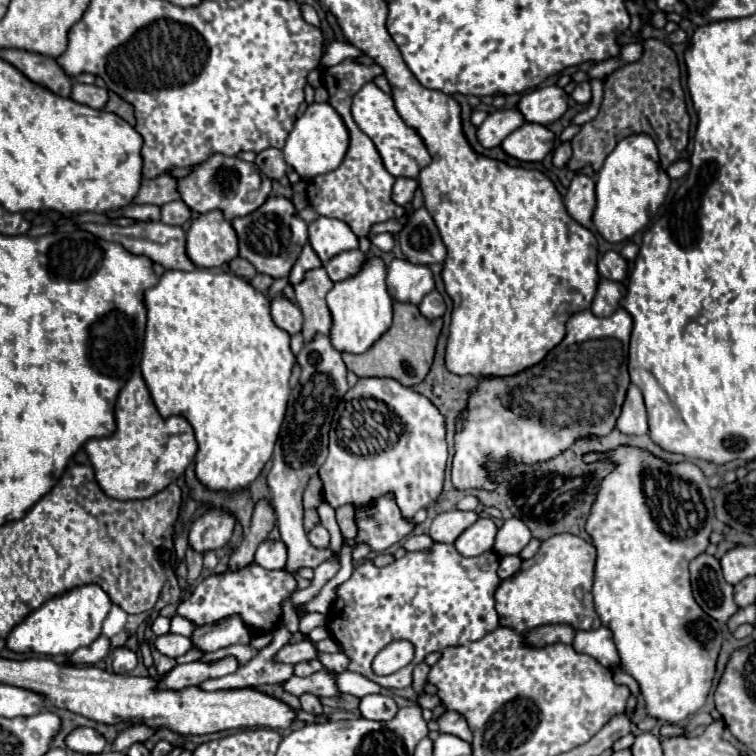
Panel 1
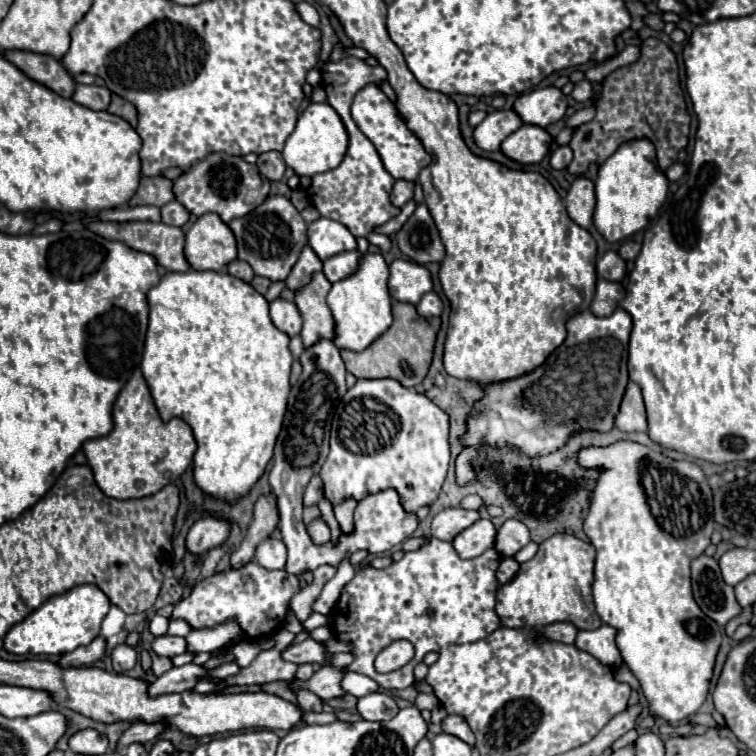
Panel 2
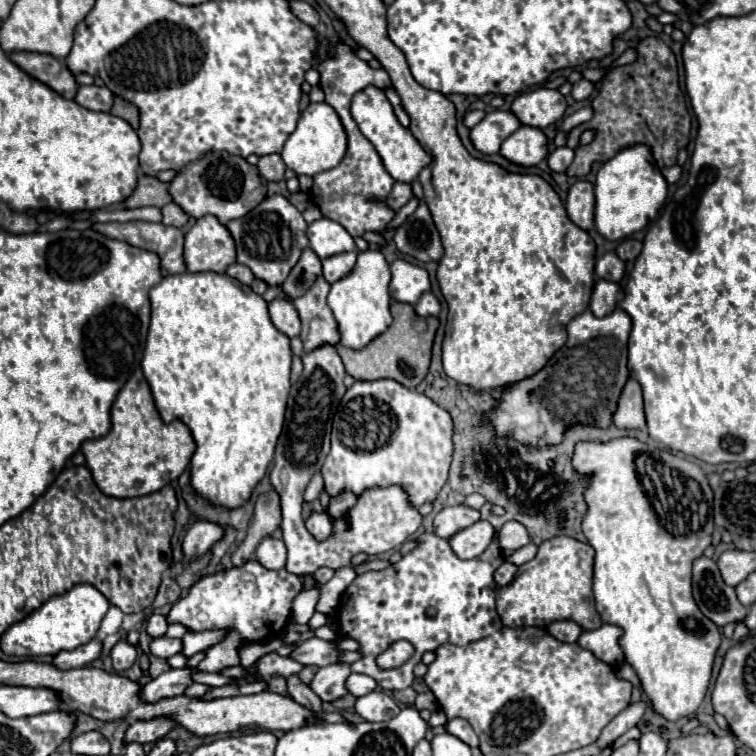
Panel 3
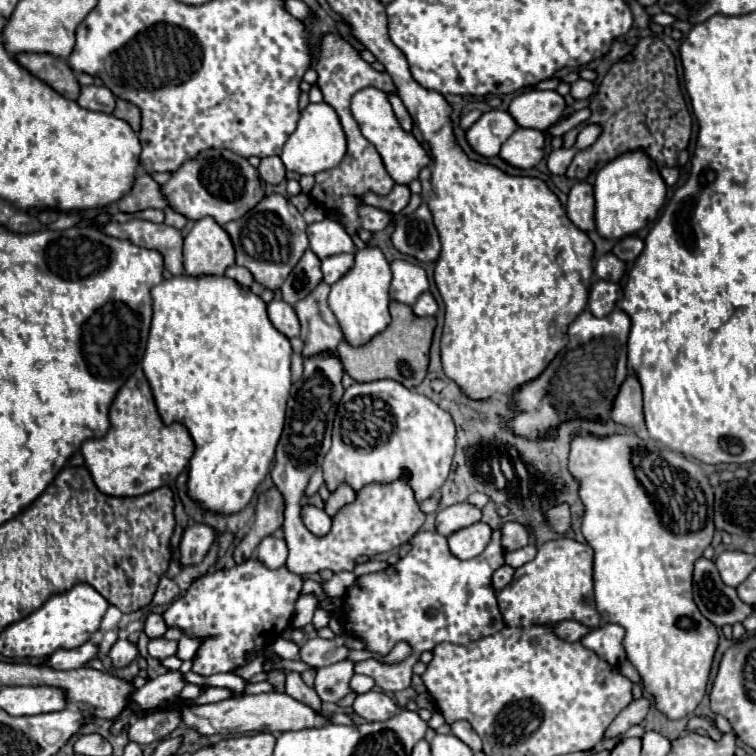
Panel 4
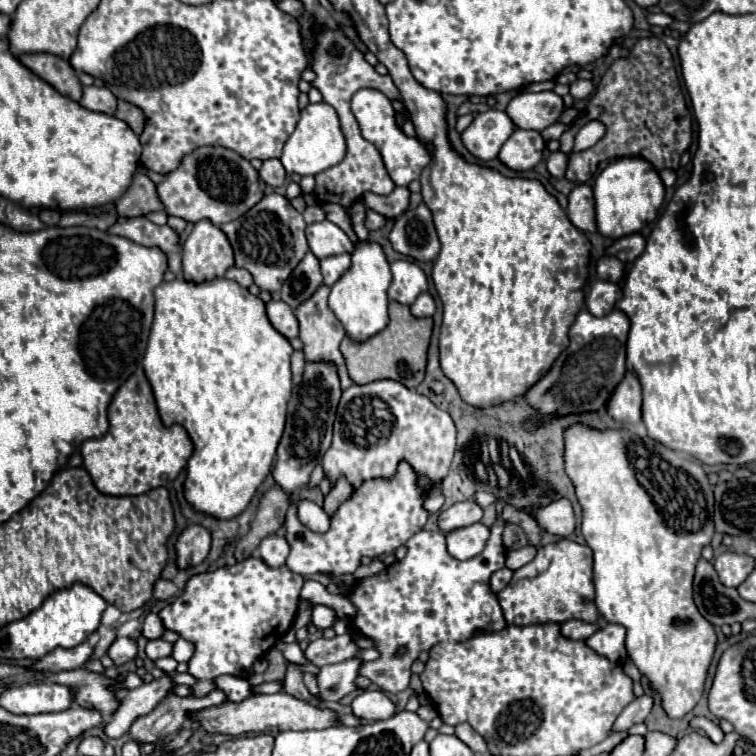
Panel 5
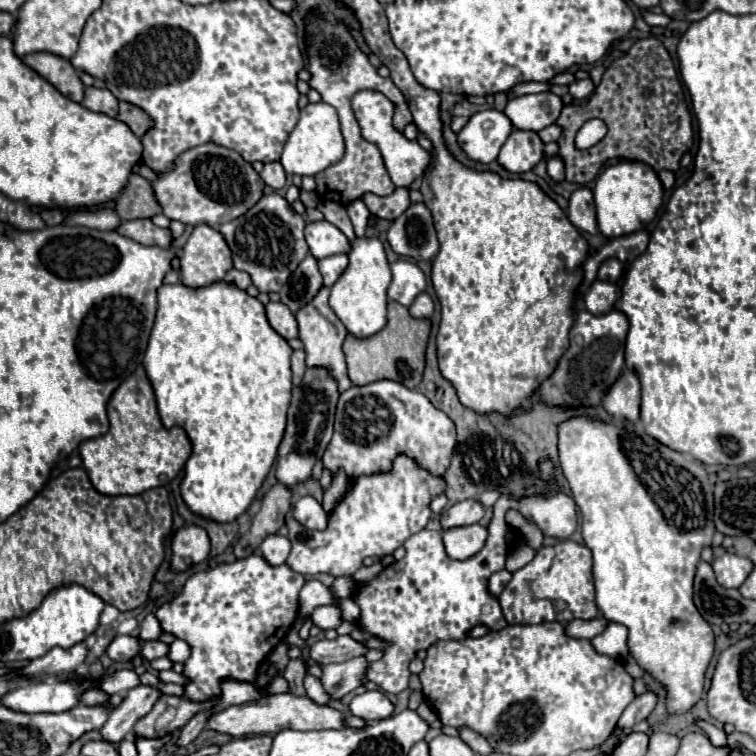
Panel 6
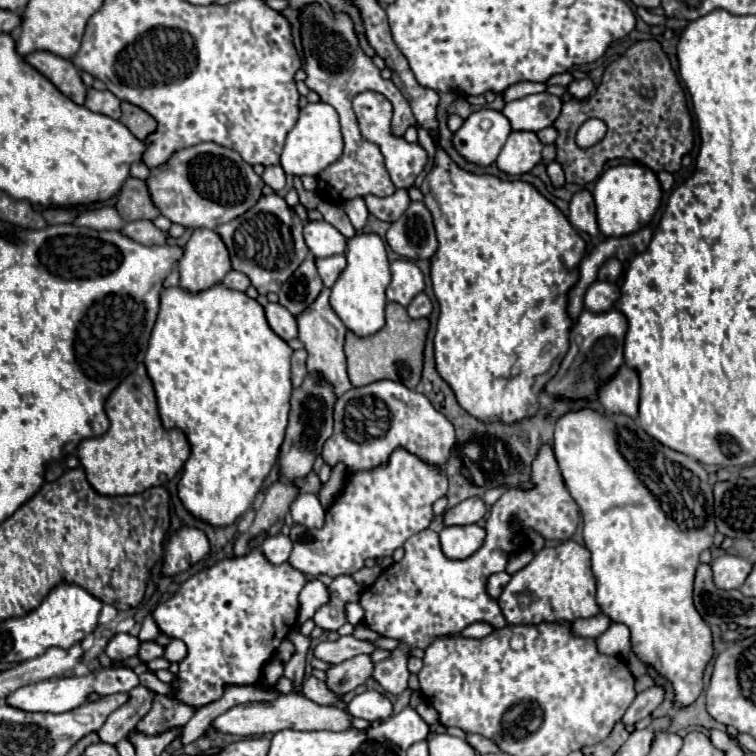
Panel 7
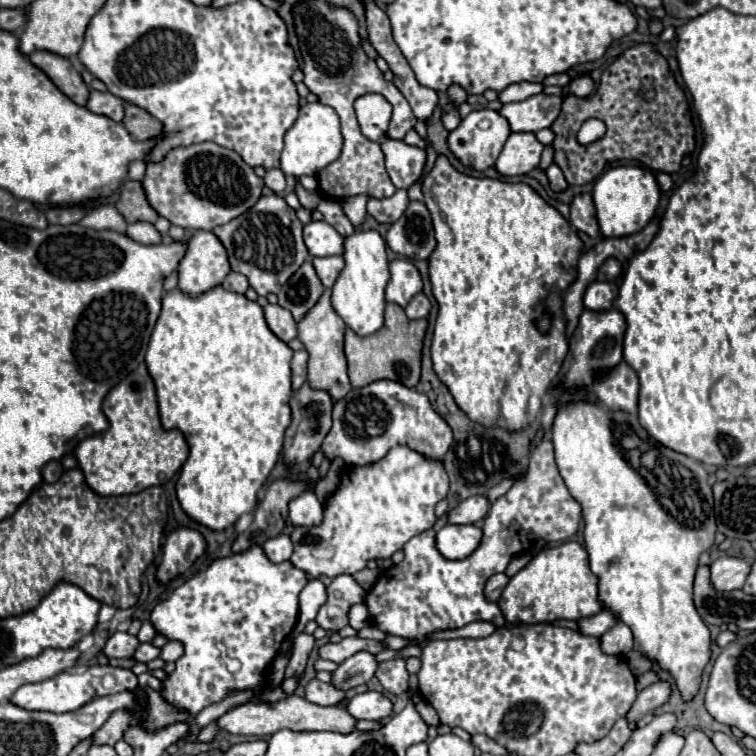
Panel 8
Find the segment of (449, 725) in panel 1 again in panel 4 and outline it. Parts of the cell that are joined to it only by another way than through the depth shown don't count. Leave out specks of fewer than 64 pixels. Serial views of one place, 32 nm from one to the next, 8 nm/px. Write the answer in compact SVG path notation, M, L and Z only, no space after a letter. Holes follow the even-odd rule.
M456 722L456 724L452 724L452 734L454 736L458 736L464 744L468 744L474 752L482 752L484 748L482 748L482 738L472 730L472 726L468 724L468 722Z

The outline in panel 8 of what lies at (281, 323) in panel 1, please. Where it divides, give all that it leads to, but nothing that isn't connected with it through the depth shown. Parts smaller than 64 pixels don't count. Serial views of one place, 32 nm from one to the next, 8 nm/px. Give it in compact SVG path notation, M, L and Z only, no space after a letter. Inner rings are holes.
M268 304L264 308L264 318L268 328L282 340L282 342L290 342L292 338L296 338L296 322L292 320L292 314L284 308L280 308L278 304Z

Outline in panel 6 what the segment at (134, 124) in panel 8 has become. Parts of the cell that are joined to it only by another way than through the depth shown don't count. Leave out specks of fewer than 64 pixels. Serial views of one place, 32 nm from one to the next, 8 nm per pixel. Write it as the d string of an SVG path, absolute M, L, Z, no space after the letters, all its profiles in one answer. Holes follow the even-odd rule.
M120 102L120 116L118 116L138 138L142 138L146 134L146 130L150 130L154 126L152 118L138 106L128 104L128 102Z

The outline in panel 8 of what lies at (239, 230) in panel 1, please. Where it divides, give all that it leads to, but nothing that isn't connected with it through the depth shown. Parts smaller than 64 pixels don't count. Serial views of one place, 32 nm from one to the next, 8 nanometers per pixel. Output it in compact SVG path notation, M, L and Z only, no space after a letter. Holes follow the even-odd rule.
M272 194L262 196L244 216L230 220L228 224L212 230L224 244L232 272L240 272L248 278L258 296L278 294L286 280L308 260L308 248L302 242L302 222L296 212L284 202L284 198Z

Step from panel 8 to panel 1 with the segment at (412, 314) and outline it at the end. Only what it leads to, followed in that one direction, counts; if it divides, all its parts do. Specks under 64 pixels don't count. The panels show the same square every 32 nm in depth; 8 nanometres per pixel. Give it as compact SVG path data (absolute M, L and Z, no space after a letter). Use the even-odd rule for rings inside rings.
M432 290L430 294L426 294L426 296L422 298L422 302L418 304L418 310L420 310L422 316L426 316L426 318L432 320L432 318L438 318L438 316L444 314L446 304L444 304L442 296L440 296L436 290Z

